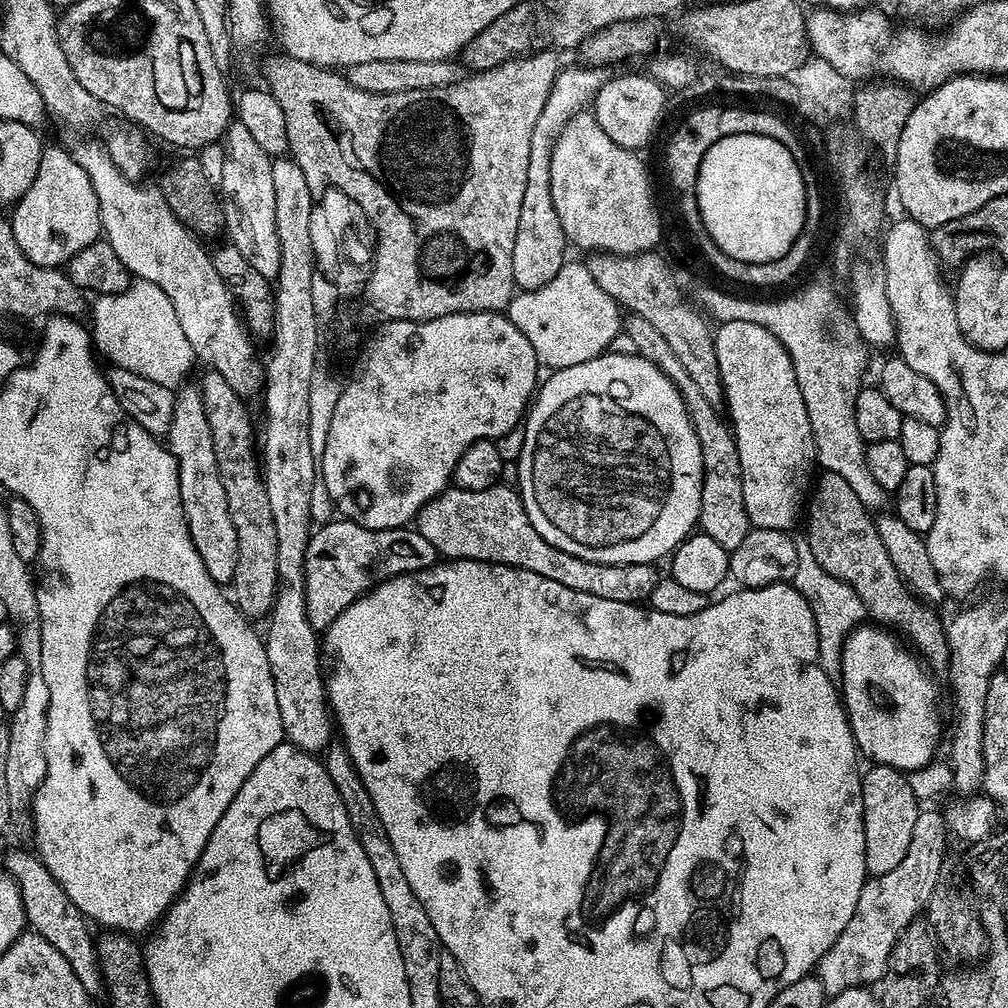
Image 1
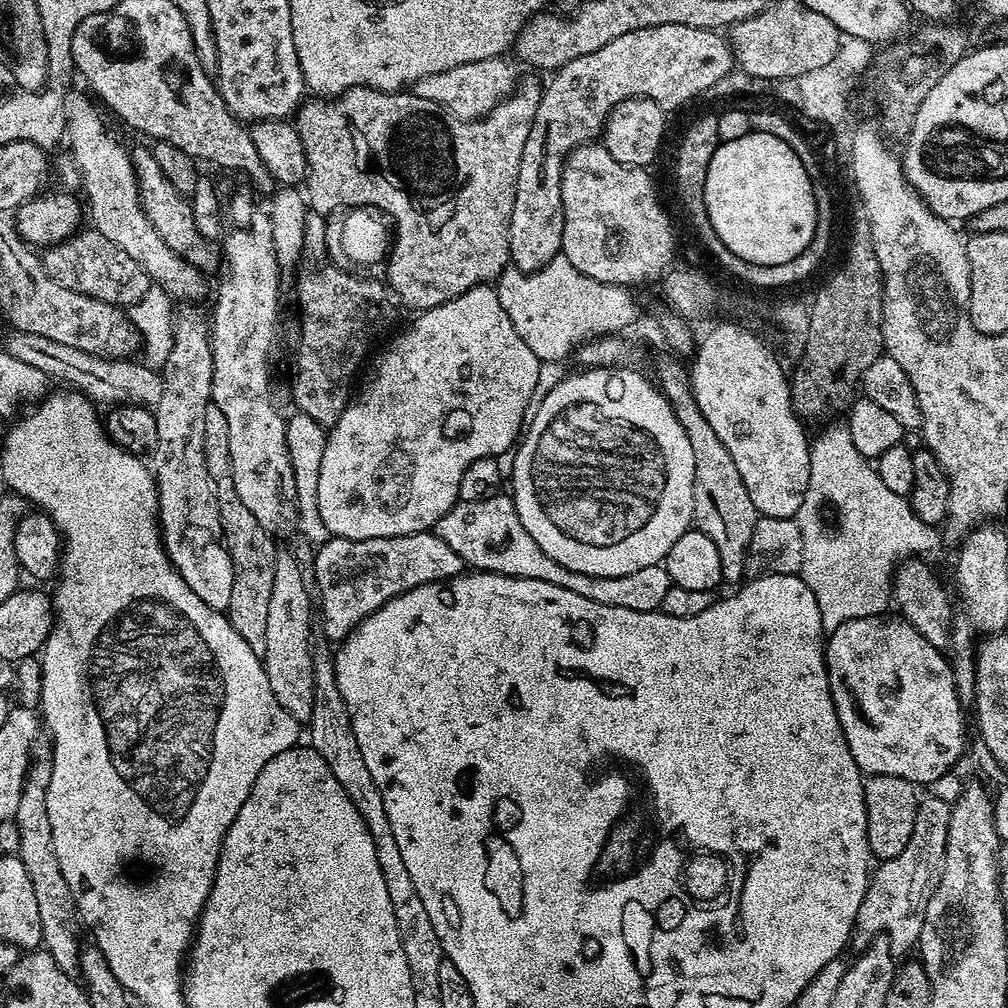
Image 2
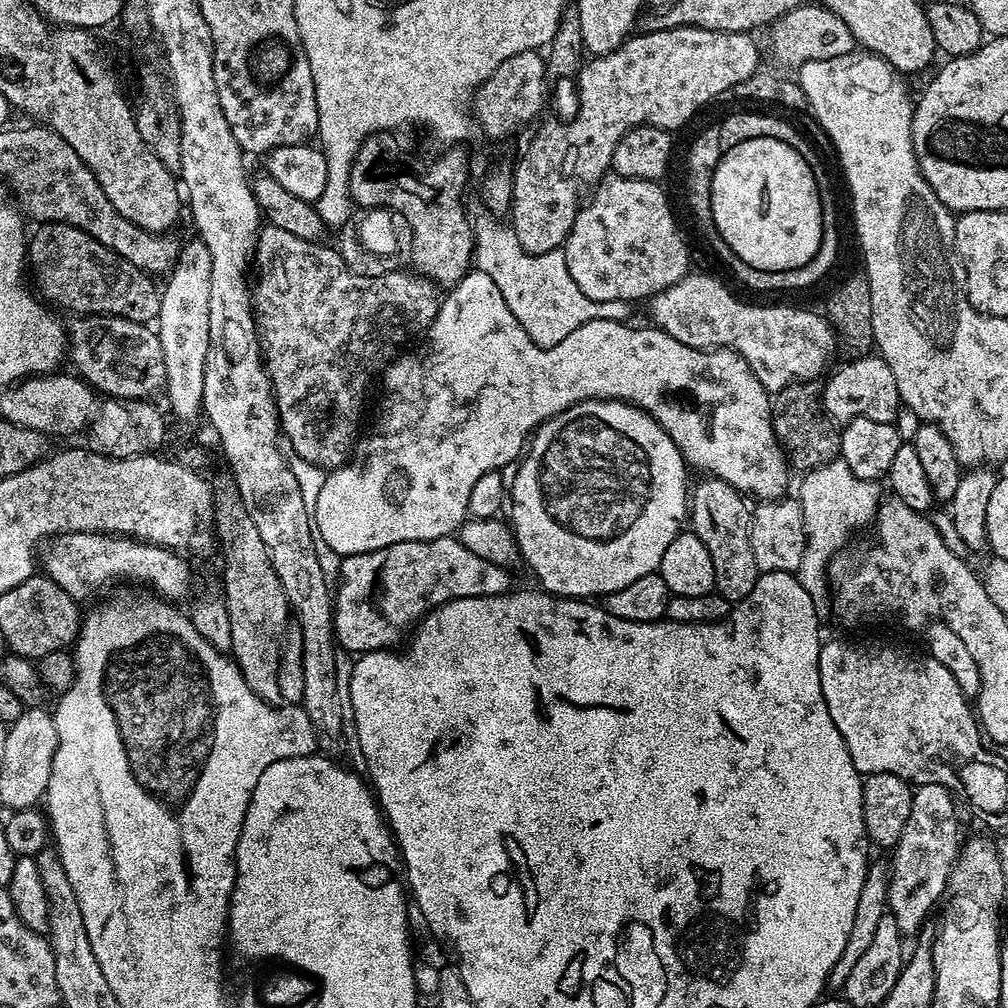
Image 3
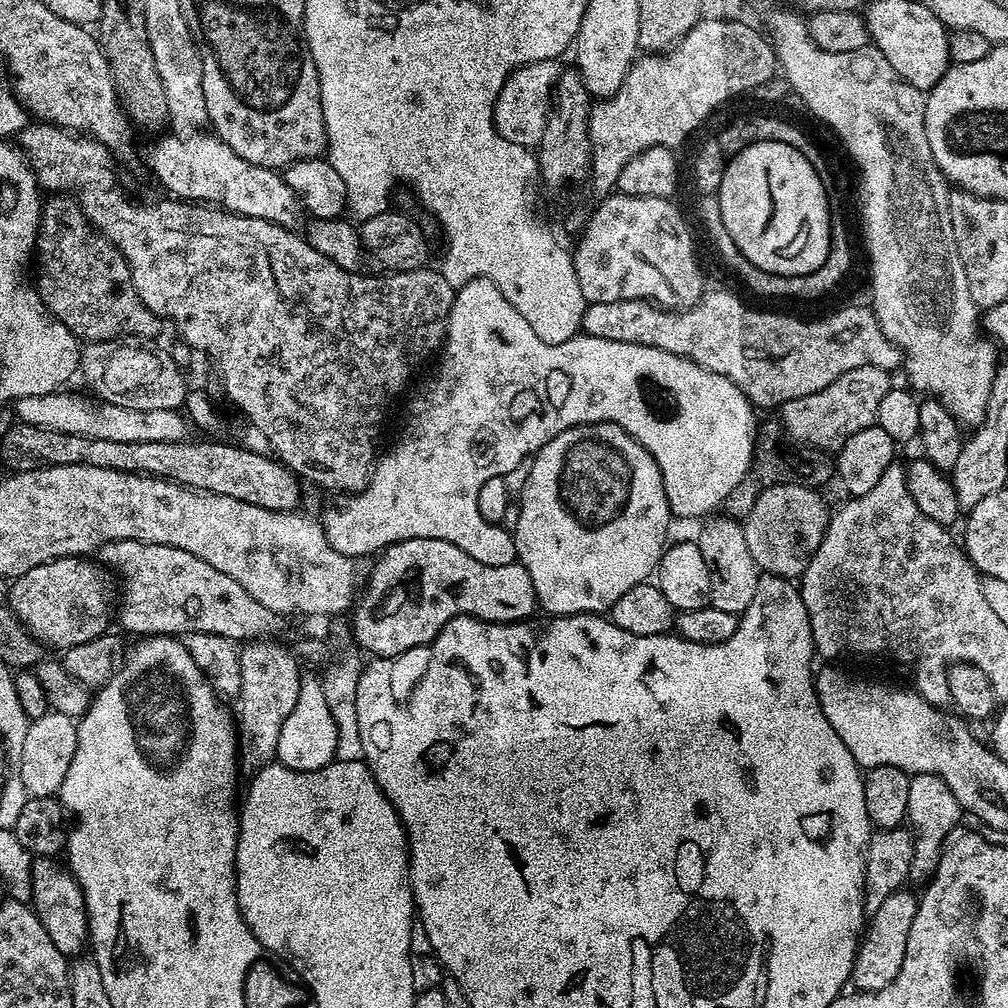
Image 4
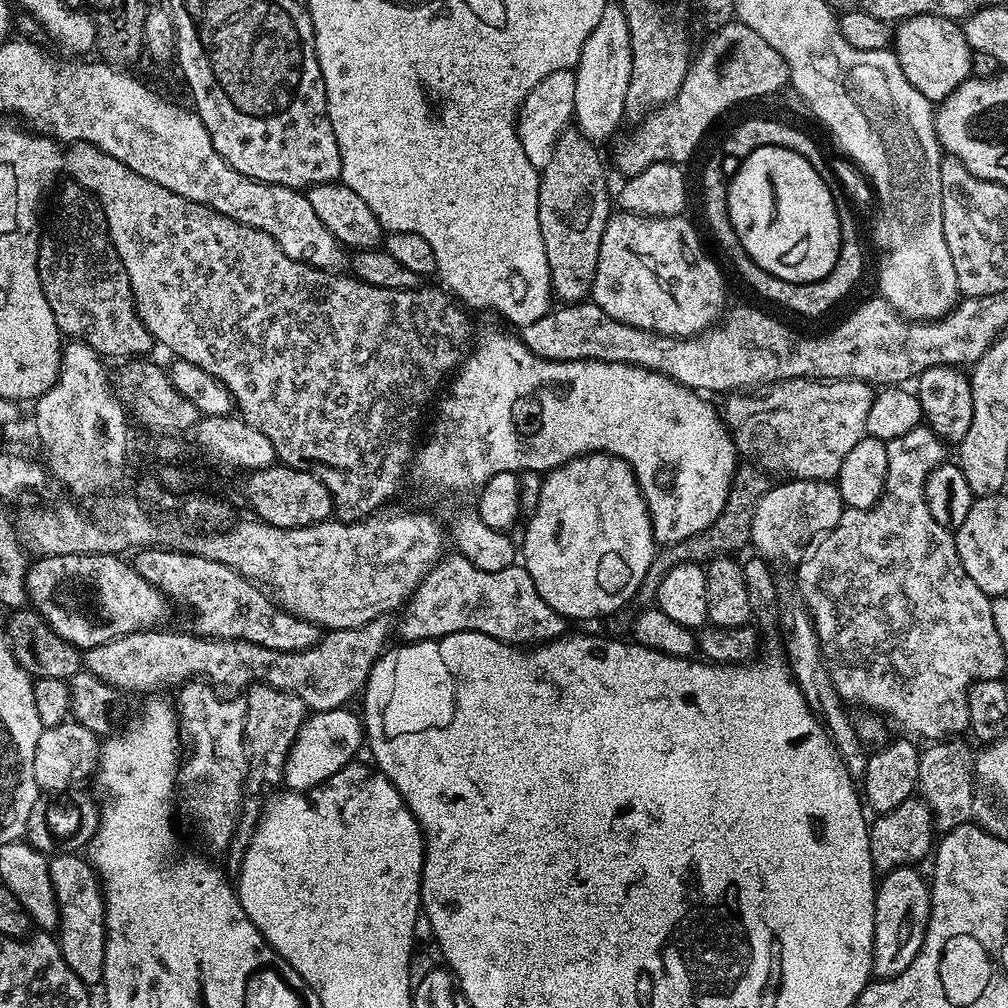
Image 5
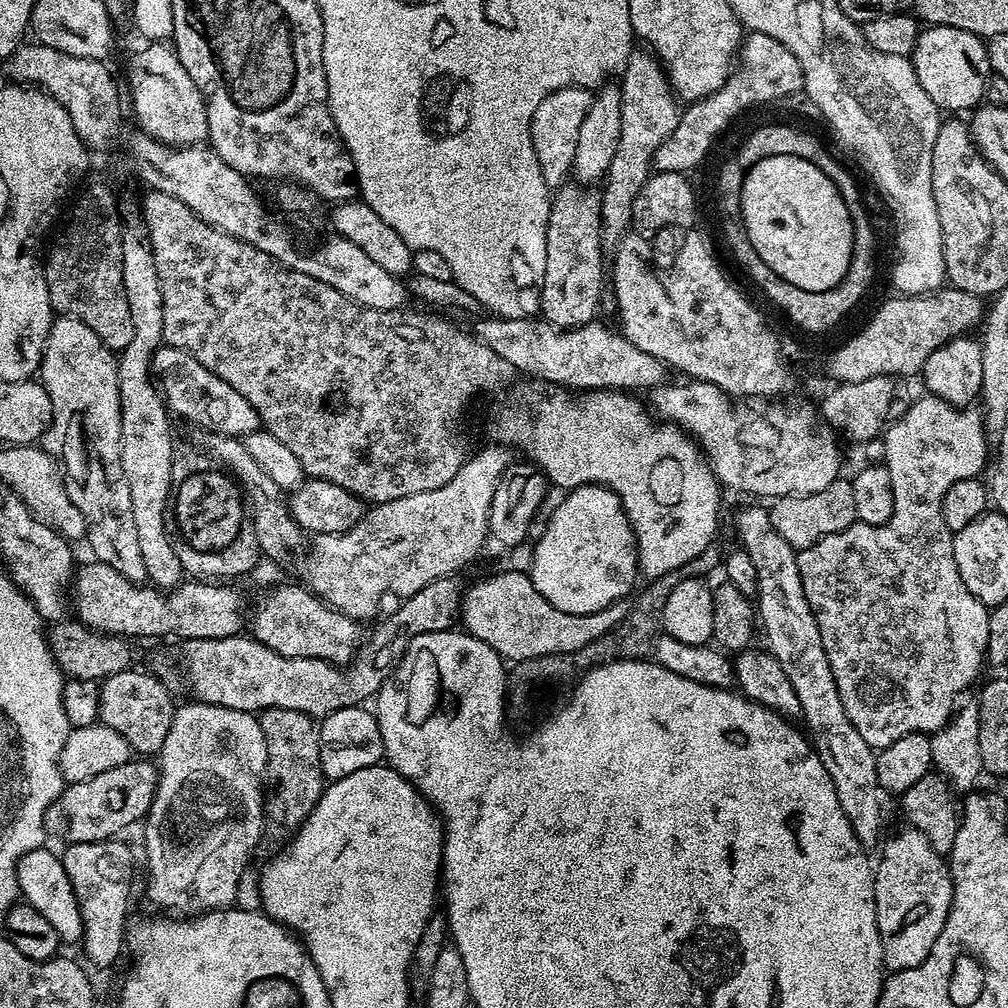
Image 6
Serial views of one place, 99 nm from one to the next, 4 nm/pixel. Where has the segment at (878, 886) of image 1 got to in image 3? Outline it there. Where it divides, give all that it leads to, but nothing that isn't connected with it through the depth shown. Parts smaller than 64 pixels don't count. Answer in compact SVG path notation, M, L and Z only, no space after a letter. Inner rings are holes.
M921 784L913 791L910 818L891 853L888 878L887 911L896 917L901 933L918 931L928 911L941 903L962 843L962 824L957 813L958 804L949 789L937 784Z

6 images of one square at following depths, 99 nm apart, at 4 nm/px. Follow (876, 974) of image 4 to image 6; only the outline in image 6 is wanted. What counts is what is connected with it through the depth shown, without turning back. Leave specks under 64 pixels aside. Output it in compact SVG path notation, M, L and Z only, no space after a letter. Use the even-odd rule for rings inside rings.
M904 826L901 832L896 832L888 841L883 841L880 861L875 861L874 902L878 918L878 934L882 942L882 958L885 969L889 973L901 972L903 968L916 968L930 954L938 934L942 934L942 926L948 917L952 905L952 876L948 872L945 857L938 851L937 845L911 826Z

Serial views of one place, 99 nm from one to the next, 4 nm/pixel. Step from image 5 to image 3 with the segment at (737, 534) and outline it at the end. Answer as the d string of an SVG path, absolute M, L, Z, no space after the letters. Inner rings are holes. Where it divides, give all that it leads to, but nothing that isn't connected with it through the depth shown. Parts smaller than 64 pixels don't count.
M793 382L781 392L775 393L771 402L776 438L780 441L789 465L795 471L797 468L797 473L806 473L811 468L828 464L839 457L840 434L837 425L824 415L823 407L818 403L818 388L815 383Z

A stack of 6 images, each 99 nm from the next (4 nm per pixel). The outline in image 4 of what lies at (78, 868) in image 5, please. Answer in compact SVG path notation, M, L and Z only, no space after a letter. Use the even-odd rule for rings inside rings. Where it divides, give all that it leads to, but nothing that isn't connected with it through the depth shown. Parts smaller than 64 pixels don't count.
M38 856L33 859L30 907L42 922L46 934L50 934L50 942L58 946L63 956L75 958L85 951L89 943L86 902L71 872L59 859L50 856Z

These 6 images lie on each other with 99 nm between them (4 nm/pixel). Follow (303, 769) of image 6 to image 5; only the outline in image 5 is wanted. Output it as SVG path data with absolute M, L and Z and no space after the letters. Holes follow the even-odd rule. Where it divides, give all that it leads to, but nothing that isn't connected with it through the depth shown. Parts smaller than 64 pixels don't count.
M259 682L247 689L244 742L248 746L250 767L248 769L244 810L240 814L241 825L247 826L248 823L248 825L253 823L254 817L262 807L262 797L265 795L264 788L278 783L283 778L284 763L287 760L289 763L292 744L300 733L300 728L305 719L306 709L302 698Z

